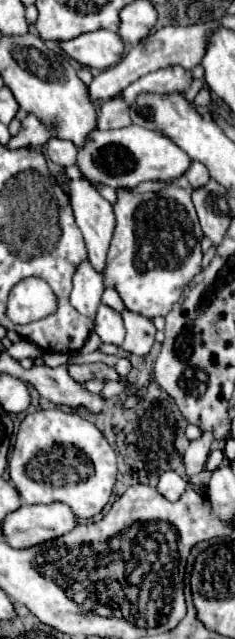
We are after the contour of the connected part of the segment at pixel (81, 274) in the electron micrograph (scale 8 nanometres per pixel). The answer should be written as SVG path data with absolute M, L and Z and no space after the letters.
M89 261L81 263L73 277L73 291L71 291L71 305L91 321L95 321L95 313L101 305L103 295L103 275L99 275Z

